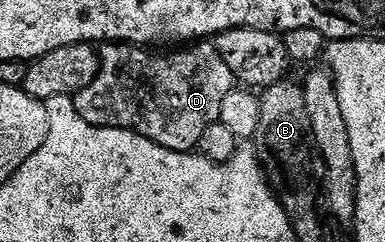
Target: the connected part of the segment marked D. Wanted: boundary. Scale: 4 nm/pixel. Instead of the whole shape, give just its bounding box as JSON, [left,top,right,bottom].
[73,40,236,152]

